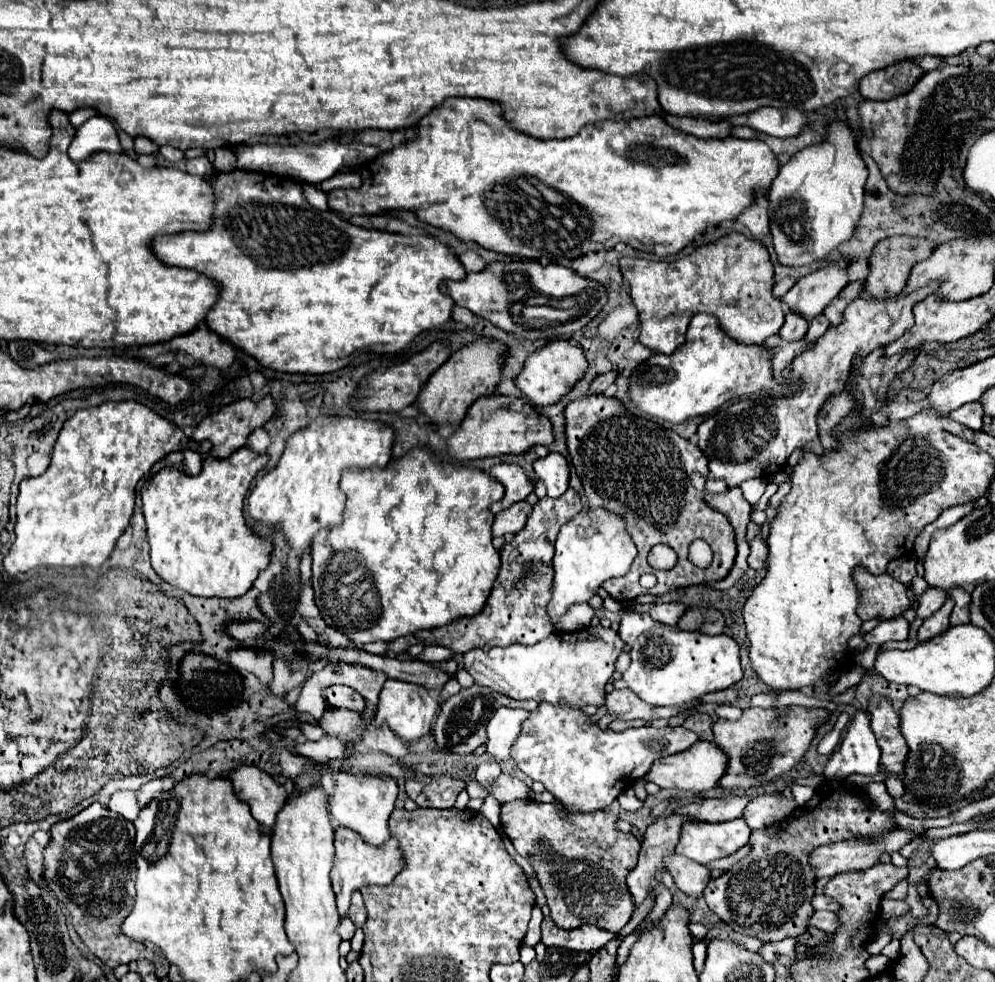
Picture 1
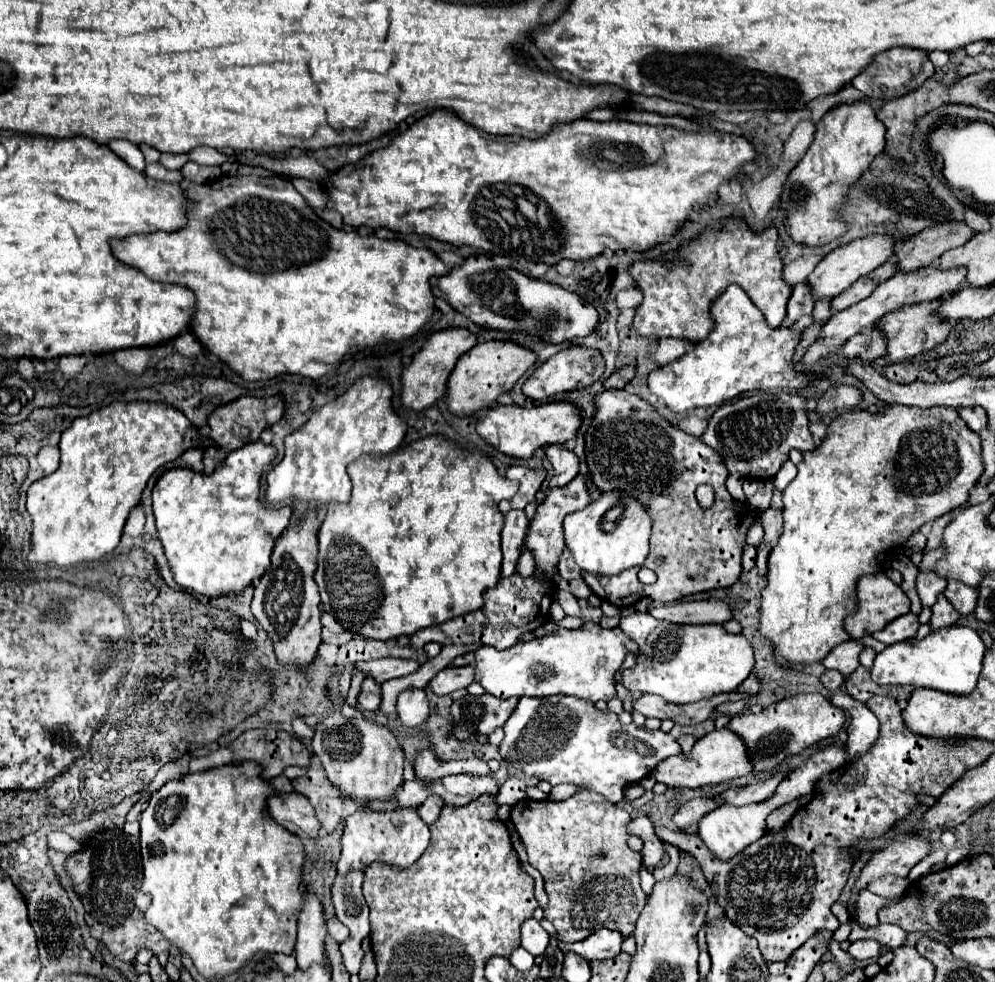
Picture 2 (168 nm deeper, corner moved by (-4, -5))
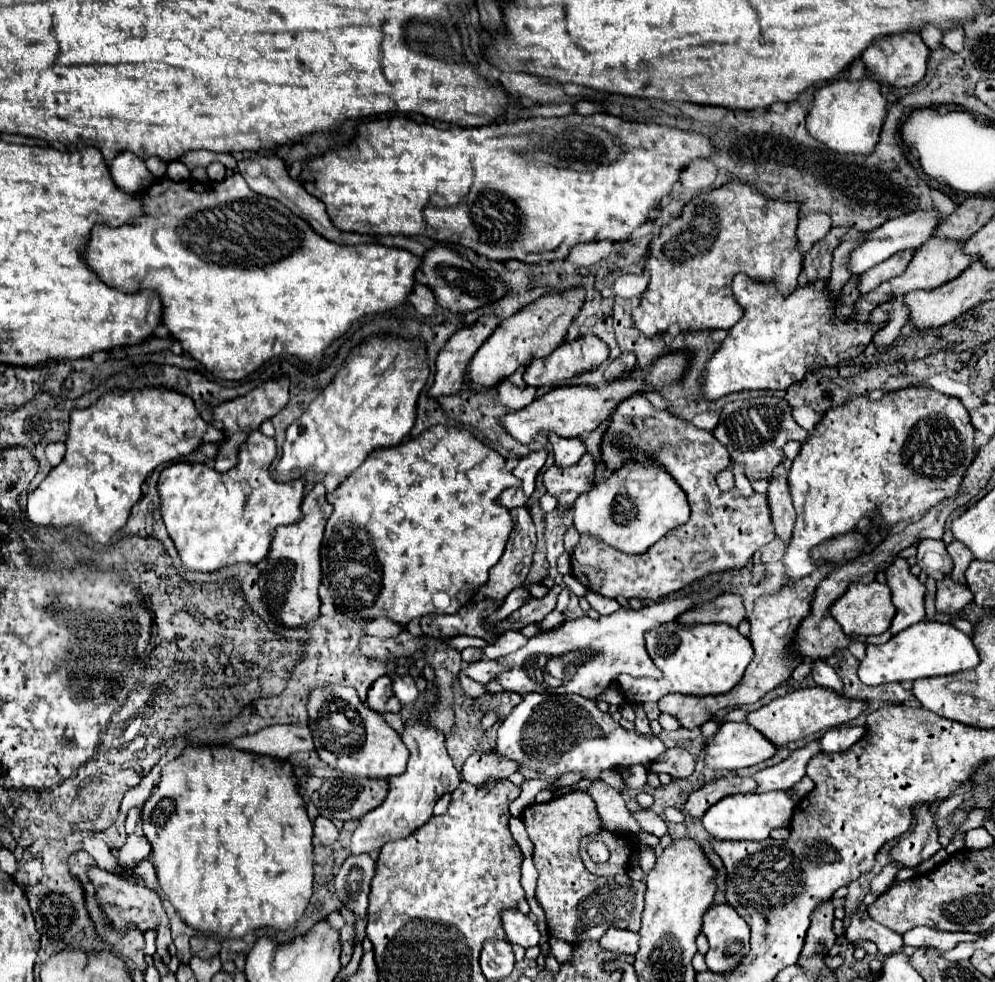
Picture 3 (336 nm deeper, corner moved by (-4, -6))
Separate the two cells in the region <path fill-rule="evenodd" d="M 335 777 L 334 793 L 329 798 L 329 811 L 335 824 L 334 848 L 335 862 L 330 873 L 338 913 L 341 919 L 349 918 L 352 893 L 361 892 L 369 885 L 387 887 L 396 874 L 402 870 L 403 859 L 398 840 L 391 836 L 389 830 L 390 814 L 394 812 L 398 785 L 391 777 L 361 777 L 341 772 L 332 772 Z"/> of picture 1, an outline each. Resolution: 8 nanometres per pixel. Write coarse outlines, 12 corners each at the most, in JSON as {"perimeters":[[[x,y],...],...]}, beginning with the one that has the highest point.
{"perimeters":[[[332,772],[333,824],[374,847],[391,837],[391,777]],[[337,826],[330,873],[338,913],[352,893],[387,887],[402,870],[398,840],[374,847]]]}

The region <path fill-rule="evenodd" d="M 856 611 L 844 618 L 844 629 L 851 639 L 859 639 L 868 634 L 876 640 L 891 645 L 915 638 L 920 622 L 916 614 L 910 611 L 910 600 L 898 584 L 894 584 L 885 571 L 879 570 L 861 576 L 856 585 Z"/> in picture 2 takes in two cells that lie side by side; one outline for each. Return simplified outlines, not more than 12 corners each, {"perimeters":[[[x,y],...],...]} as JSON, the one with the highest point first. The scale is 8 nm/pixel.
{"perimeters":[[[885,571],[861,576],[851,639],[875,634],[910,613],[910,600]],[[912,612],[898,616],[873,638],[886,645],[909,641],[920,626]]]}

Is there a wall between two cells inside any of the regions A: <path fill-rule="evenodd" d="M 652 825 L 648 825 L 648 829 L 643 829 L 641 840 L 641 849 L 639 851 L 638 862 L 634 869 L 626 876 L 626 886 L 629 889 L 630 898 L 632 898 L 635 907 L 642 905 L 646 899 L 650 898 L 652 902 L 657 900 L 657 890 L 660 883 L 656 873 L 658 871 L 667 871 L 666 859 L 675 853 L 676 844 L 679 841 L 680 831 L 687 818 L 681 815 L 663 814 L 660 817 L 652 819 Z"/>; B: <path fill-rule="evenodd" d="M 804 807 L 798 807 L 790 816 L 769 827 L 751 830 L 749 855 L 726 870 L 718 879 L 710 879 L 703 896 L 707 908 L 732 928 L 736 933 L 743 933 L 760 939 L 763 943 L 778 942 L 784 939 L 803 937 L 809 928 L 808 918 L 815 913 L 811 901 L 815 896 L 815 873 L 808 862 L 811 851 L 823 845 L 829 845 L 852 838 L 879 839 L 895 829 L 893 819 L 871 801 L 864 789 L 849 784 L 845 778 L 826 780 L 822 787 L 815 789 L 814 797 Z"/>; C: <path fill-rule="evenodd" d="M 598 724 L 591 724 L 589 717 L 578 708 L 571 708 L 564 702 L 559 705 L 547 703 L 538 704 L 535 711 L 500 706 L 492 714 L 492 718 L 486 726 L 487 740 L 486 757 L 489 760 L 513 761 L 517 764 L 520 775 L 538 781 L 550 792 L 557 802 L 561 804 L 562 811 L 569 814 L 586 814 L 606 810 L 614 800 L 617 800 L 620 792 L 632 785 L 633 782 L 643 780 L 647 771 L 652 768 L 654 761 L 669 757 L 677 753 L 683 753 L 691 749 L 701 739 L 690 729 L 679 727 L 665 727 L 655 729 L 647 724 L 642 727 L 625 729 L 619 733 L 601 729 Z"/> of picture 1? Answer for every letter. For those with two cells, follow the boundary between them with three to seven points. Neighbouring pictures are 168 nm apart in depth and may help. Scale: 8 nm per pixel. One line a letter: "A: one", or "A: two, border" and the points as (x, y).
A: one
B: one
C: two, border (530, 712), (510, 747), (510, 755), (513, 758)

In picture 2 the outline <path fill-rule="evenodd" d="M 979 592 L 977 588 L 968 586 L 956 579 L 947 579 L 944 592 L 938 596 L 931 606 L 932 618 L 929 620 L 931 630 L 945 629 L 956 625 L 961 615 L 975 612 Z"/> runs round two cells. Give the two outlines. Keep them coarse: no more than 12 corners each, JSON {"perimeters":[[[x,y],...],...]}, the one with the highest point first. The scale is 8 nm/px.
{"perimeters":[[[956,579],[943,592],[961,615],[975,612],[979,592]],[[945,594],[931,606],[931,630],[956,625],[960,612]]]}

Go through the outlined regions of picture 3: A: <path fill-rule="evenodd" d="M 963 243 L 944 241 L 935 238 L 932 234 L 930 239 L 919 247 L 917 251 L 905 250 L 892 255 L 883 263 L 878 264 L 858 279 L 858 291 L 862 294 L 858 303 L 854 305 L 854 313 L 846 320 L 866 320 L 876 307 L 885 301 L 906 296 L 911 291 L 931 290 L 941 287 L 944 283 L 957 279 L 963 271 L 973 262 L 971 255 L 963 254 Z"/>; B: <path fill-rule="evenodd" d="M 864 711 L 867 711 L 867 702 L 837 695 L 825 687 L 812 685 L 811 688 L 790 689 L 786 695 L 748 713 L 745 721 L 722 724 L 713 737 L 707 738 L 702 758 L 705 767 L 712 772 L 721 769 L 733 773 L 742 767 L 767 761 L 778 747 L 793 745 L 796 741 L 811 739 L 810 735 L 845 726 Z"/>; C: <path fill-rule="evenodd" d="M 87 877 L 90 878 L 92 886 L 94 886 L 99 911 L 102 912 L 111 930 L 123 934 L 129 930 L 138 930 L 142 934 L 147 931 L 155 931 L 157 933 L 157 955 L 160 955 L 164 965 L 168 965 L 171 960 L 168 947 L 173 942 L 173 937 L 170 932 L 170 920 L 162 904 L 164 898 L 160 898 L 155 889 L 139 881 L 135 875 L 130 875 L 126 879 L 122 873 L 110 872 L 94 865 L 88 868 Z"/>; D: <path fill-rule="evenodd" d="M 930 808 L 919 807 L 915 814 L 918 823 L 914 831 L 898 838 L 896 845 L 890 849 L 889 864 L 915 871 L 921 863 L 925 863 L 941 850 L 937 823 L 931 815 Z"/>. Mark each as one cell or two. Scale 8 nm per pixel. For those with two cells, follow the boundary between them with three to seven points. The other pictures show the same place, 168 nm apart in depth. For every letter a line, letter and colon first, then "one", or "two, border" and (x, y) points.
A: two, border (914, 252), (909, 263), (900, 274), (862, 294)
B: two, border (745, 722), (761, 732), (776, 748)
C: one
D: one

